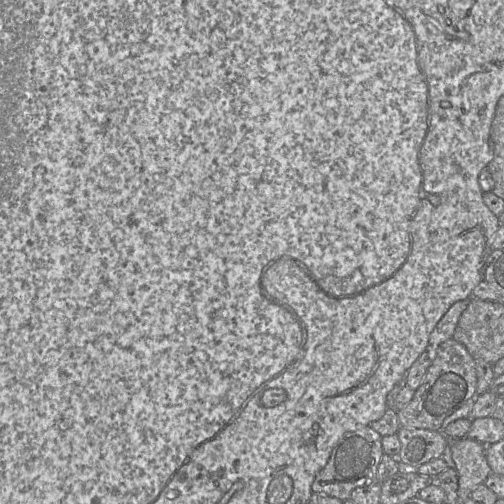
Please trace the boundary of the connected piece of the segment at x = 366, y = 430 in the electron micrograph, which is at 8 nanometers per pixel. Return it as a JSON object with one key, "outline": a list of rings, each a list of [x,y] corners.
{"outline":[[[369,426],[346,433],[333,448],[325,467],[316,475],[312,491],[346,501],[352,491],[378,482],[378,465],[384,455],[382,436]]]}

